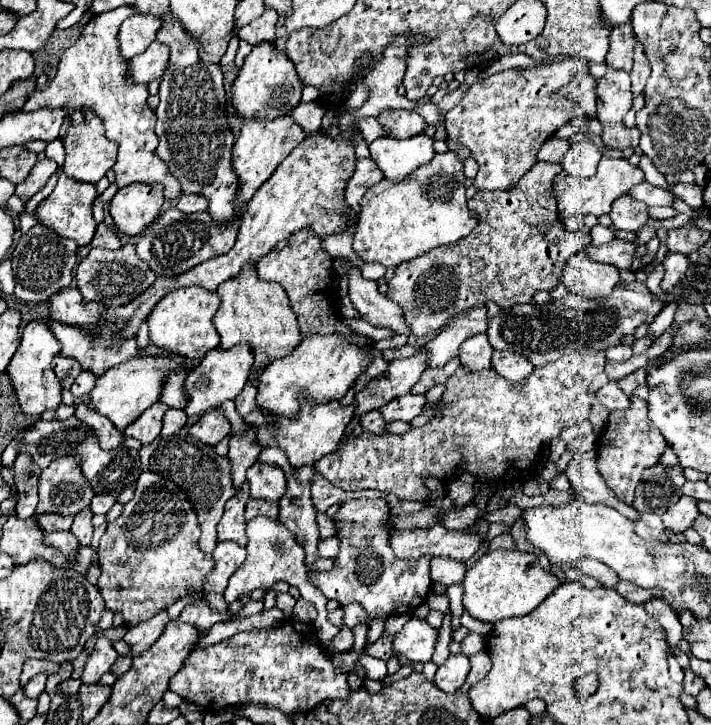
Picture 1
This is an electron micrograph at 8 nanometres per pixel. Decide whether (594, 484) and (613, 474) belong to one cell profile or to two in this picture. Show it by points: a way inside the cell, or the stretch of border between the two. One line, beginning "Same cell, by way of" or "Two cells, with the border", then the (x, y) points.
Two cells, with the border (595, 449), (597, 450), (597, 466), (600, 470), (600, 475), (608, 484), (608, 487), (621, 502), (632, 504)

